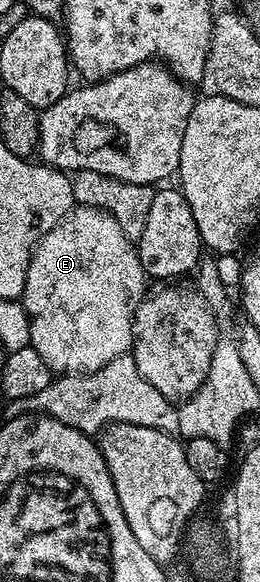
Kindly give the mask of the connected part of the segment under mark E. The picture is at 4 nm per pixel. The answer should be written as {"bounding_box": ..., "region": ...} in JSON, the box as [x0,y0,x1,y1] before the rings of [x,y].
{"bounding_box":[21,205,145,375],"region":[[[76,205],[39,242],[21,299],[29,316],[31,347],[56,375],[91,374],[132,349],[134,316],[145,297],[145,275],[136,243],[104,210]]]}

